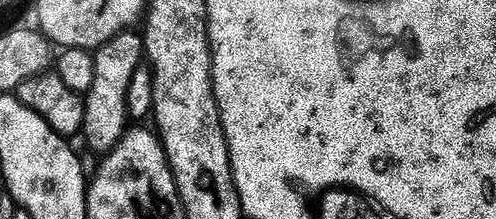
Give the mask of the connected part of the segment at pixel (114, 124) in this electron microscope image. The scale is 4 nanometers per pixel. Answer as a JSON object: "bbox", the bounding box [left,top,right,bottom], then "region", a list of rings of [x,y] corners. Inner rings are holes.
{"bbox":[82,31,145,155],"region":[[[128,31],[114,37],[112,41],[106,41],[93,53],[95,59],[95,78],[93,87],[85,94],[85,119],[83,120],[82,140],[87,140],[87,145],[98,155],[106,155],[115,148],[115,144],[123,137],[129,128],[129,114],[127,110],[127,96],[129,95],[130,84],[133,83],[134,73],[144,64],[145,50],[143,38],[138,32]]]}

